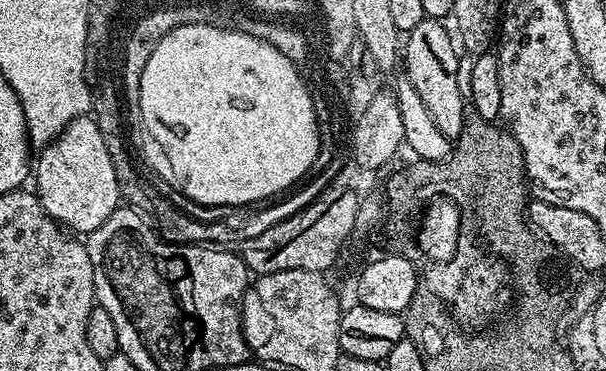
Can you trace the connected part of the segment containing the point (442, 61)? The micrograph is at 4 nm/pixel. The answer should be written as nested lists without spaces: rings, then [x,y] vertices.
[[[425,18],[419,24],[415,24],[413,30],[408,31],[407,37],[403,42],[403,68],[405,64],[403,74],[404,77],[411,80],[415,92],[419,92],[423,104],[427,104],[427,112],[431,112],[431,120],[435,120],[435,124],[439,127],[439,132],[443,132],[443,136],[455,140],[463,132],[467,121],[467,115],[465,115],[467,98],[458,87],[458,81],[456,80],[456,76],[459,73],[459,67],[457,67],[458,47],[455,45],[454,35],[451,33],[451,30],[451,35],[449,35],[449,30],[445,25],[444,21],[435,18]]]

